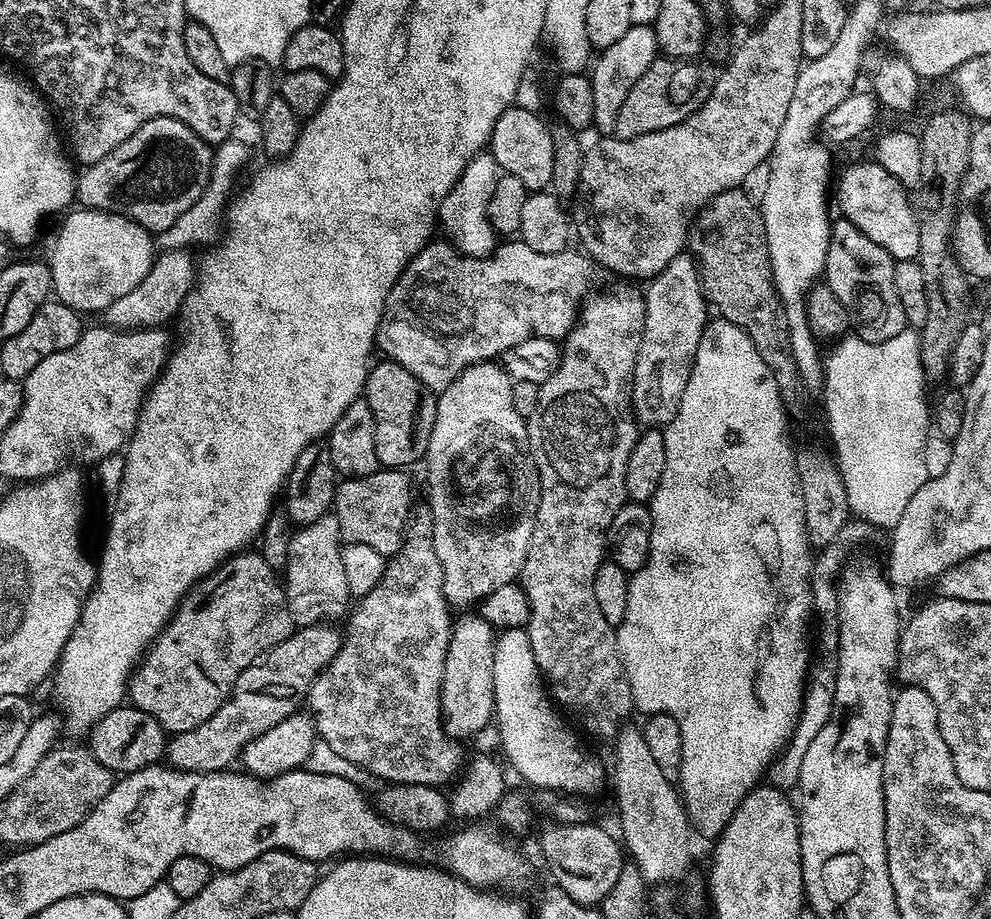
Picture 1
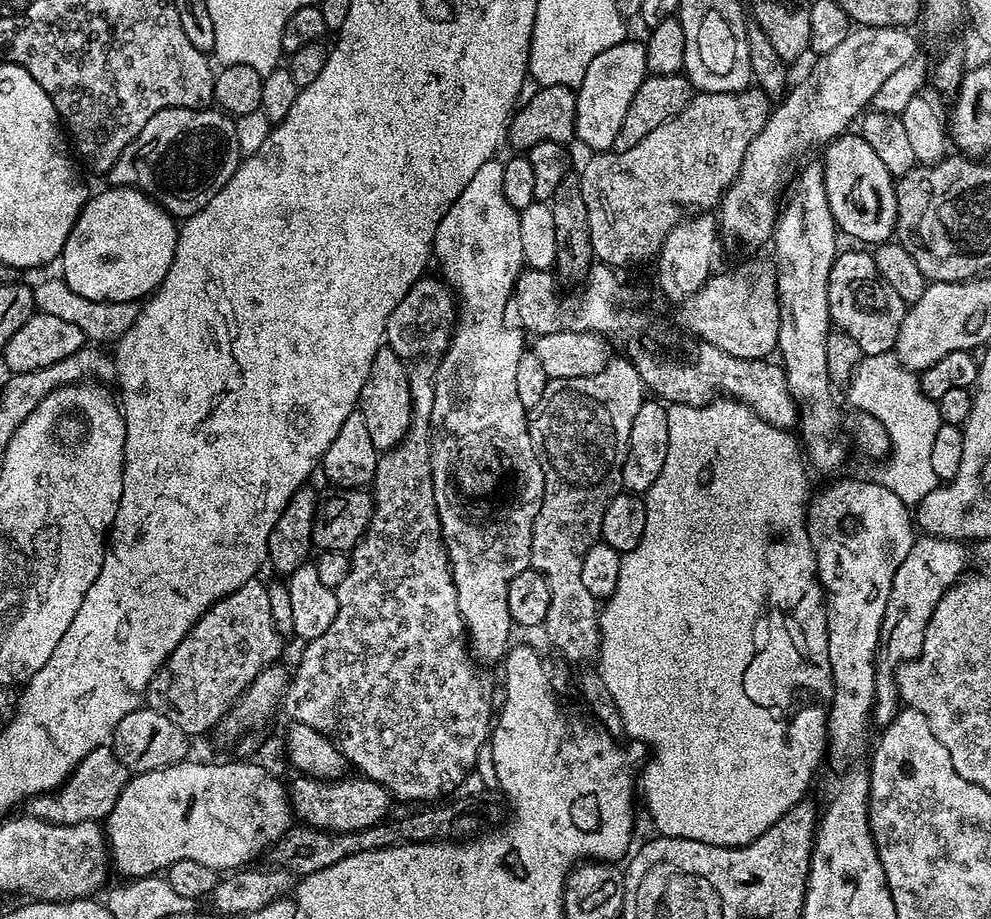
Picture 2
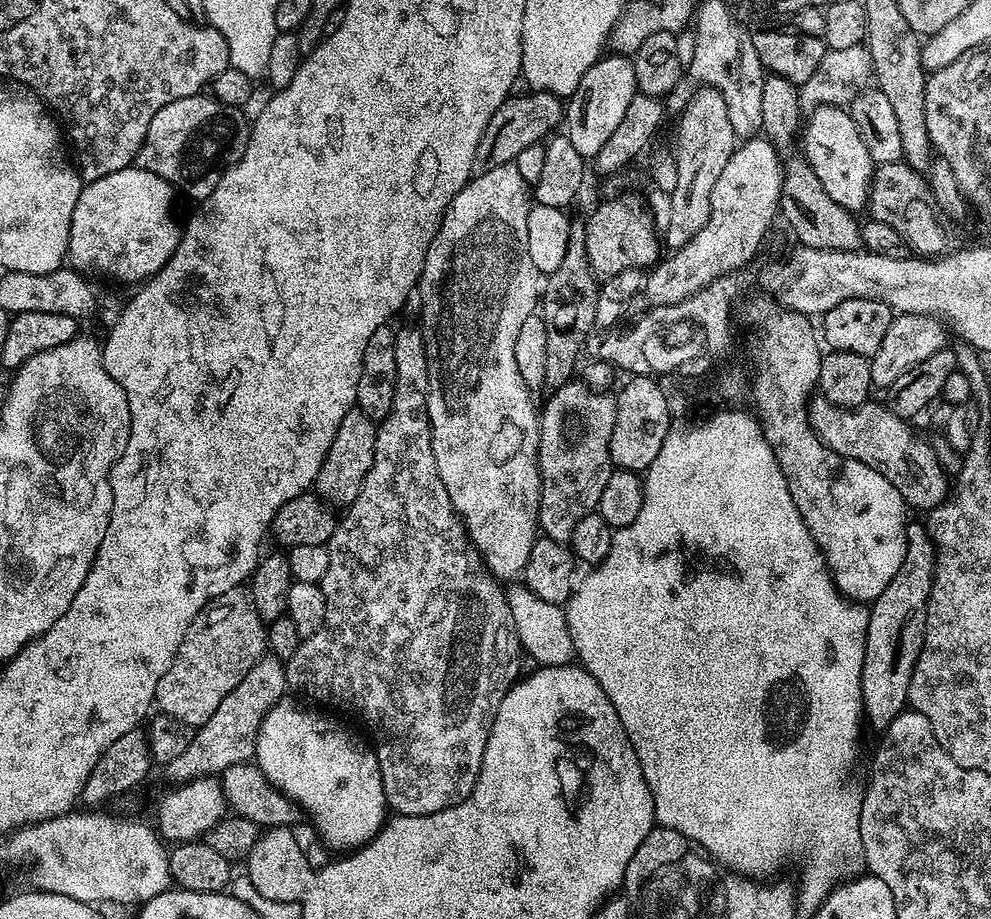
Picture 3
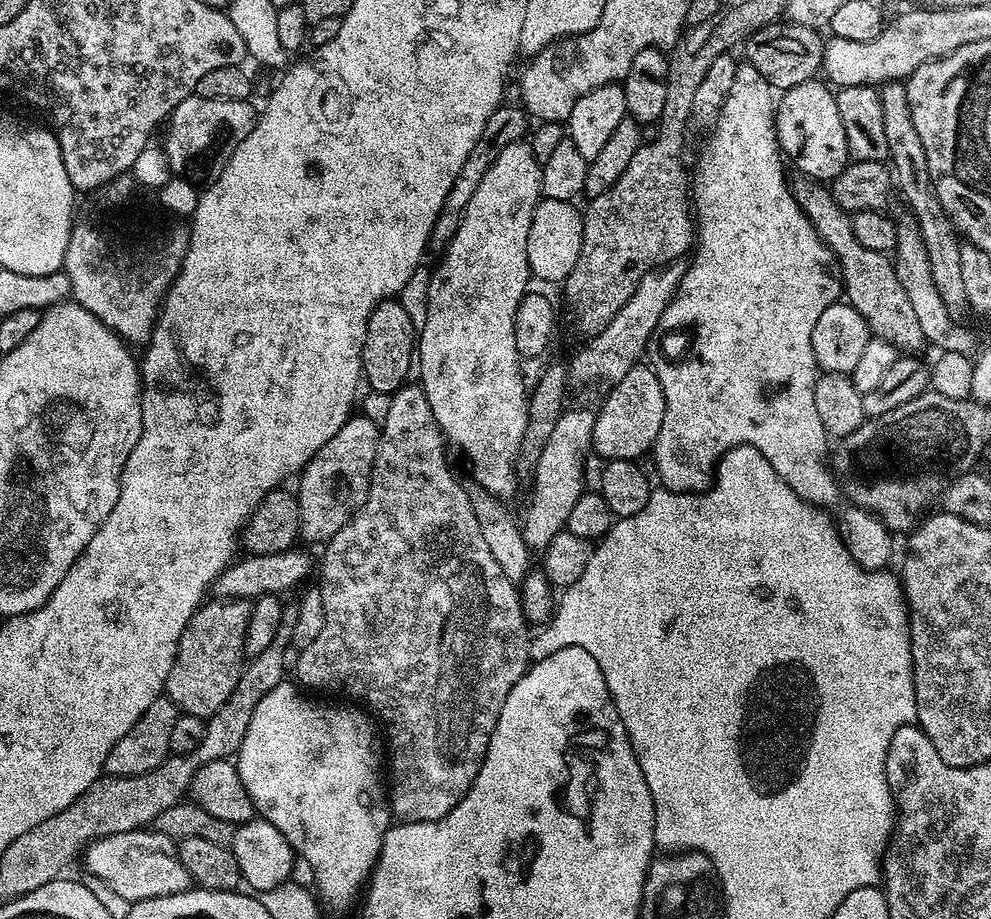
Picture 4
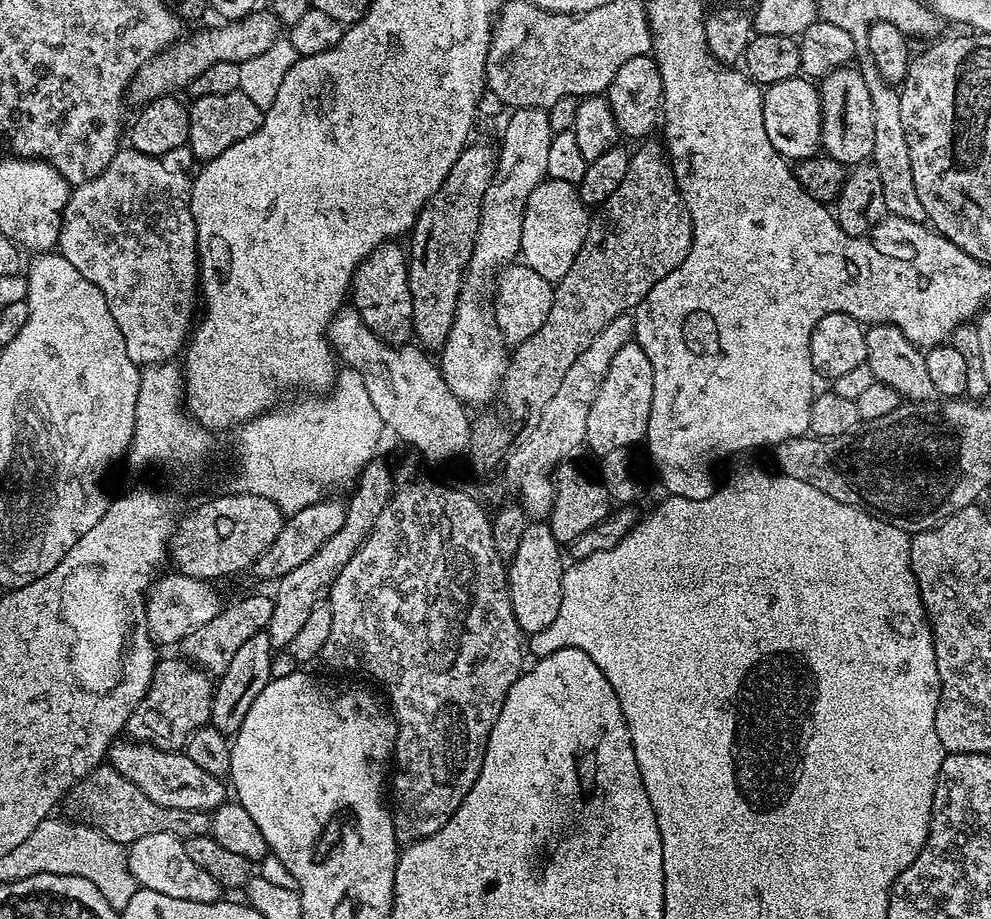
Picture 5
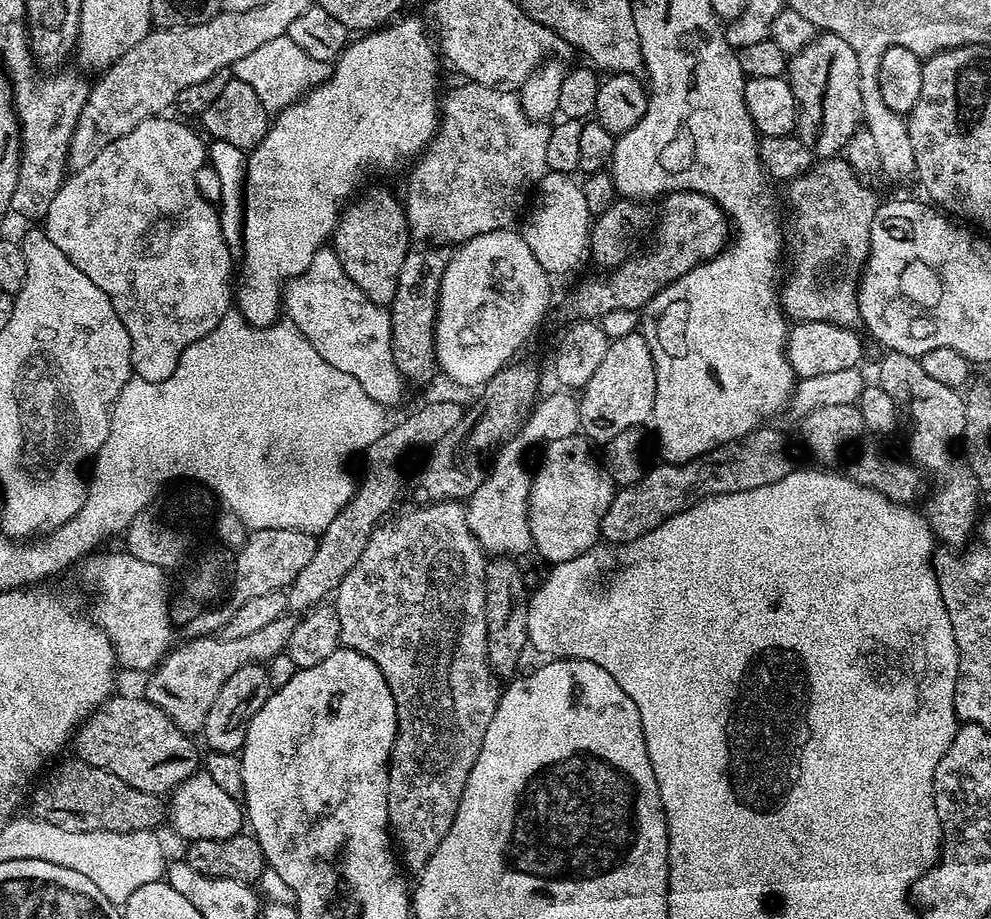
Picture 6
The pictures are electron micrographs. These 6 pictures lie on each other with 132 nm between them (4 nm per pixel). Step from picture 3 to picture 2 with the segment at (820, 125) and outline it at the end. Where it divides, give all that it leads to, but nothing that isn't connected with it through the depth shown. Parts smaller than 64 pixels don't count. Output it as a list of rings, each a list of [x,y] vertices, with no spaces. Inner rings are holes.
[[[845,134],[836,137],[825,149],[826,160],[822,162],[825,173],[824,185],[826,198],[830,202],[830,214],[834,218],[837,229],[856,240],[861,240],[861,245],[875,246],[893,239],[896,230],[896,180],[882,166],[882,158],[874,154],[870,142],[866,142],[859,134]]]

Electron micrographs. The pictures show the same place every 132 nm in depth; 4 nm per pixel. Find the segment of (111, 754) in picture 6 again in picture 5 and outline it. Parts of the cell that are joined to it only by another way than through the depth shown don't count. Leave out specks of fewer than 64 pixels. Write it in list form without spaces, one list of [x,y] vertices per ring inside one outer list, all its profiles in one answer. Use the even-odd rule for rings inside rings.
[[[127,743],[115,745],[110,763],[127,780],[134,782],[134,786],[138,786],[138,790],[142,790],[142,794],[146,794],[150,802],[158,802],[158,806],[174,806],[178,810],[198,810],[209,814],[225,803],[225,781],[214,774],[206,774],[206,770],[202,770],[202,766],[184,755],[183,751],[167,752],[152,744]]]

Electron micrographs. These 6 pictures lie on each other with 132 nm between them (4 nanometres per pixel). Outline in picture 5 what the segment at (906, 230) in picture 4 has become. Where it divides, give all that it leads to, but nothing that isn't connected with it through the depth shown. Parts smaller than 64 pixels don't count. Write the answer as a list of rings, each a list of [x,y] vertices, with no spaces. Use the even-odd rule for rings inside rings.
[[[864,54],[859,57],[859,60],[858,67],[862,78],[866,78],[866,90],[870,90],[870,102],[874,109],[874,150],[870,160],[878,170],[878,178],[882,178],[882,194],[886,194],[886,206],[889,213],[893,217],[895,215],[900,216],[899,219],[901,221],[923,221],[925,214],[922,210],[922,202],[918,202],[918,190],[914,190],[914,170],[910,166],[910,146],[906,146],[906,129],[902,127],[902,106],[898,99],[897,89],[895,87],[887,88],[884,85],[885,77],[876,69],[875,64],[872,63],[871,56]]]

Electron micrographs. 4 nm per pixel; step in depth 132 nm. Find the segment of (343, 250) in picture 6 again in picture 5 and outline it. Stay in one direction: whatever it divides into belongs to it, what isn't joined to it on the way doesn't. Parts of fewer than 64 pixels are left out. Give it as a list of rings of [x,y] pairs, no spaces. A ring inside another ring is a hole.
[[[385,242],[376,247],[373,252],[367,258],[363,260],[361,264],[356,267],[356,272],[352,275],[352,286],[350,289],[350,304],[355,308],[356,312],[362,318],[362,322],[366,322],[366,326],[371,330],[373,334],[380,340],[384,340],[387,344],[393,346],[403,346],[413,339],[414,333],[412,330],[412,323],[414,322],[414,306],[412,305],[412,299],[410,298],[410,282],[408,281],[408,257],[403,247],[399,248],[399,243]]]

